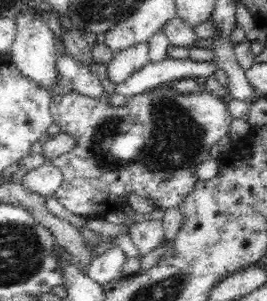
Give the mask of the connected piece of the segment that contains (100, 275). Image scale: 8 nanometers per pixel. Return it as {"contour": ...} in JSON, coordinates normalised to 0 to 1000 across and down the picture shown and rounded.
{"contour":[[[423,814],[416,827],[341,864],[322,887],[322,914],[378,947],[431,934],[453,924],[449,900],[468,860],[461,831]]]}

